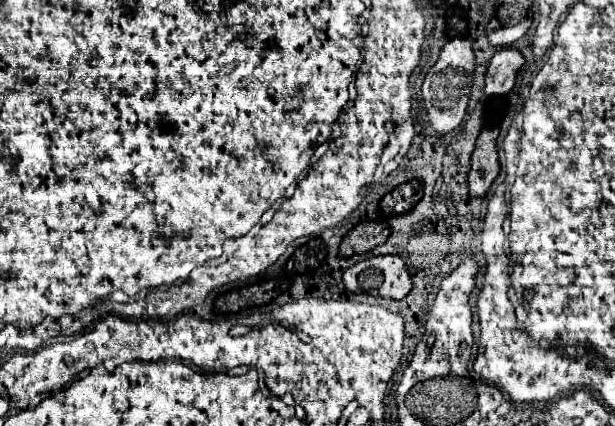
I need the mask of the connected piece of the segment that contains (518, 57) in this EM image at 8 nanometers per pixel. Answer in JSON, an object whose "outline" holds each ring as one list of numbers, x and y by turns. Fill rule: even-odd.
{"outline":[[505,48,499,50,489,64,485,76,485,92,489,96,503,96,509,94,517,82,517,72,525,64,525,56,519,50]]}

